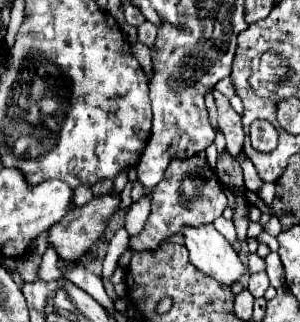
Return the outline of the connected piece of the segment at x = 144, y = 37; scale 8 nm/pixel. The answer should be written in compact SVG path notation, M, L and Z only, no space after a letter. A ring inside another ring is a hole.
M146 21L139 27L137 27L138 40L143 44L149 46L150 49L153 49L154 42L157 36L157 27Z

